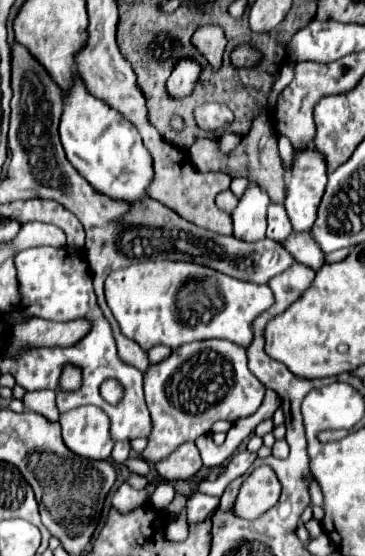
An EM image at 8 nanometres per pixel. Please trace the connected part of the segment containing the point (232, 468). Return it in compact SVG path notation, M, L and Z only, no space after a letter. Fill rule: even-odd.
M243 441L236 454L228 460L228 464L226 464L224 472L222 472L216 480L208 480L208 482L214 486L214 490L202 490L202 492L204 492L204 494L210 494L210 496L222 496L224 488L226 488L232 480L236 480L238 476L242 476L242 474L244 474L244 472L254 464L254 460L256 460L256 458L257 453L244 450Z

